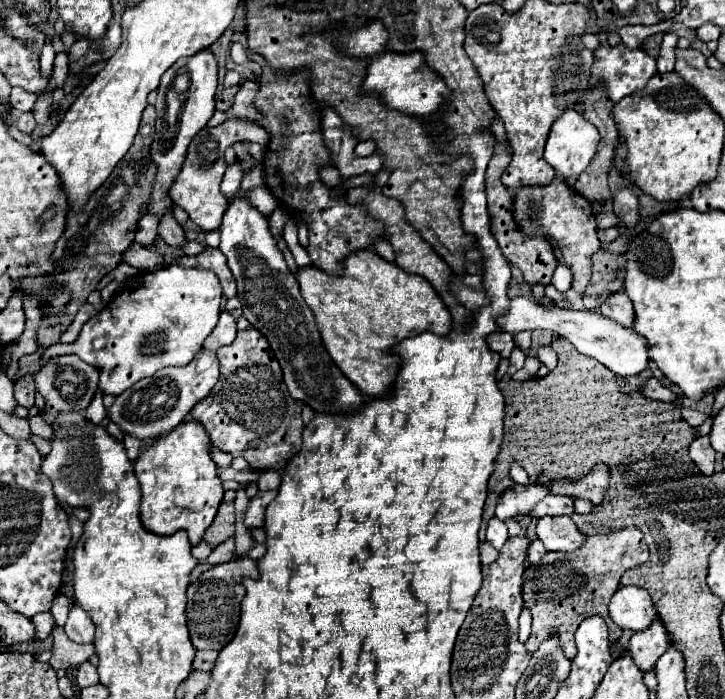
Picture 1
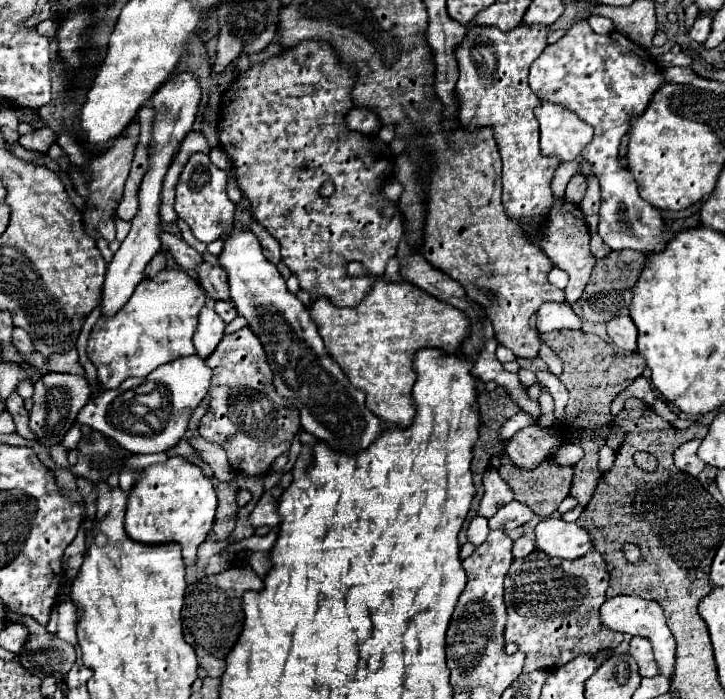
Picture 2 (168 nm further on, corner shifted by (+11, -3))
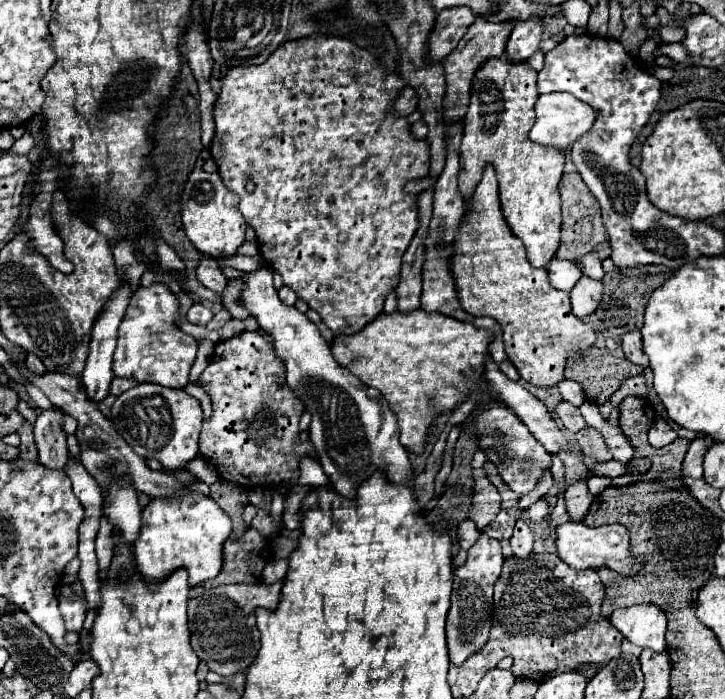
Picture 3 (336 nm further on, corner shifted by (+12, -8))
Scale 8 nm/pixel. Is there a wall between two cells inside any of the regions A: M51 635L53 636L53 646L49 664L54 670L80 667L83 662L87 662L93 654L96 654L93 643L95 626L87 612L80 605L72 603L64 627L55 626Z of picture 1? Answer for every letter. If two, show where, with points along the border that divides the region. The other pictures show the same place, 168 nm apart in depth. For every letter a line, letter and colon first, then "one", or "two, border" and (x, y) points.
A: two, border (63, 627), (63, 632), (77, 643), (92, 643)

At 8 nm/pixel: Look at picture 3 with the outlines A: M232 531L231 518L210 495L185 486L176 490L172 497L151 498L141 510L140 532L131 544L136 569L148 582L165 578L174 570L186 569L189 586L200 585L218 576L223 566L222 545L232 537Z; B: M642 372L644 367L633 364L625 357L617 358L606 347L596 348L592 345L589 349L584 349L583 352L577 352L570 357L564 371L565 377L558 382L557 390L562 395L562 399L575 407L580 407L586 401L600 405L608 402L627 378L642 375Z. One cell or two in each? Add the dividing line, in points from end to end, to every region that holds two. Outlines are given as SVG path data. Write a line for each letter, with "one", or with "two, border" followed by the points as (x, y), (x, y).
A: one
B: two, border (564, 377), (575, 381), (587, 400)

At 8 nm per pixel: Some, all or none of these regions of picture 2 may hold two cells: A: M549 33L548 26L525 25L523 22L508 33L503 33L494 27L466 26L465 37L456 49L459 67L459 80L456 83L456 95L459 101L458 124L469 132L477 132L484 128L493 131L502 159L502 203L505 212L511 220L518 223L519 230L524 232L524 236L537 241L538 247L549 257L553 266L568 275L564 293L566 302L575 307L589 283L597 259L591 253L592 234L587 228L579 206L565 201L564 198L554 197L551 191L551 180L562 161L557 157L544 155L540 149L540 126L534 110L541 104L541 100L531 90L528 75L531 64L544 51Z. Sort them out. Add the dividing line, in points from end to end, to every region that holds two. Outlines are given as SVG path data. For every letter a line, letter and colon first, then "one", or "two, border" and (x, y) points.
A: two, border (555, 197), (547, 219), (537, 241)

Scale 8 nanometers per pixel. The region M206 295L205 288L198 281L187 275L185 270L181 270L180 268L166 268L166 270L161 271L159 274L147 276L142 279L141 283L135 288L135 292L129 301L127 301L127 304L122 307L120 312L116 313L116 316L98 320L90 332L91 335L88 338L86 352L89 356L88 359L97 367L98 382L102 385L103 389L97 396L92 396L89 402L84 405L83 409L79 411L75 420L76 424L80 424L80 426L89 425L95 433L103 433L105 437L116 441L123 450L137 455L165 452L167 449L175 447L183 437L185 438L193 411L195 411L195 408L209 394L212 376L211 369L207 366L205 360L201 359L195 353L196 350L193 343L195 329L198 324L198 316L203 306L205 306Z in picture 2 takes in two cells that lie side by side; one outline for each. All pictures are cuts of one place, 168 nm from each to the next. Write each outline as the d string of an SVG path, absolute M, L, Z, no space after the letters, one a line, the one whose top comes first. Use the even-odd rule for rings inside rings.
M166 268L159 274L142 279L120 312L108 319L98 320L90 332L86 352L88 359L97 367L98 382L102 388L117 389L128 377L147 377L159 366L196 354L193 339L199 313L206 303L206 295L205 288L180 268Z
M193 354L187 357L182 357L175 361L171 361L171 363L167 363L163 366L157 367L155 371L149 373L147 377L128 377L125 381L121 382L121 385L117 386L117 389L102 389L97 396L92 396L86 405L84 405L83 409L79 411L76 417L76 424L89 425L90 428L94 430L95 433L103 433L105 437L109 439L113 439L116 441L123 450L130 452L130 454L153 454L153 453L161 453L161 451L165 452L167 449L171 449L175 447L183 437L185 438L186 431L188 431L189 422L193 411L195 408L203 401L203 399L209 394L210 382L211 382L212 372L209 366L205 363L205 360L201 359L197 354Z

